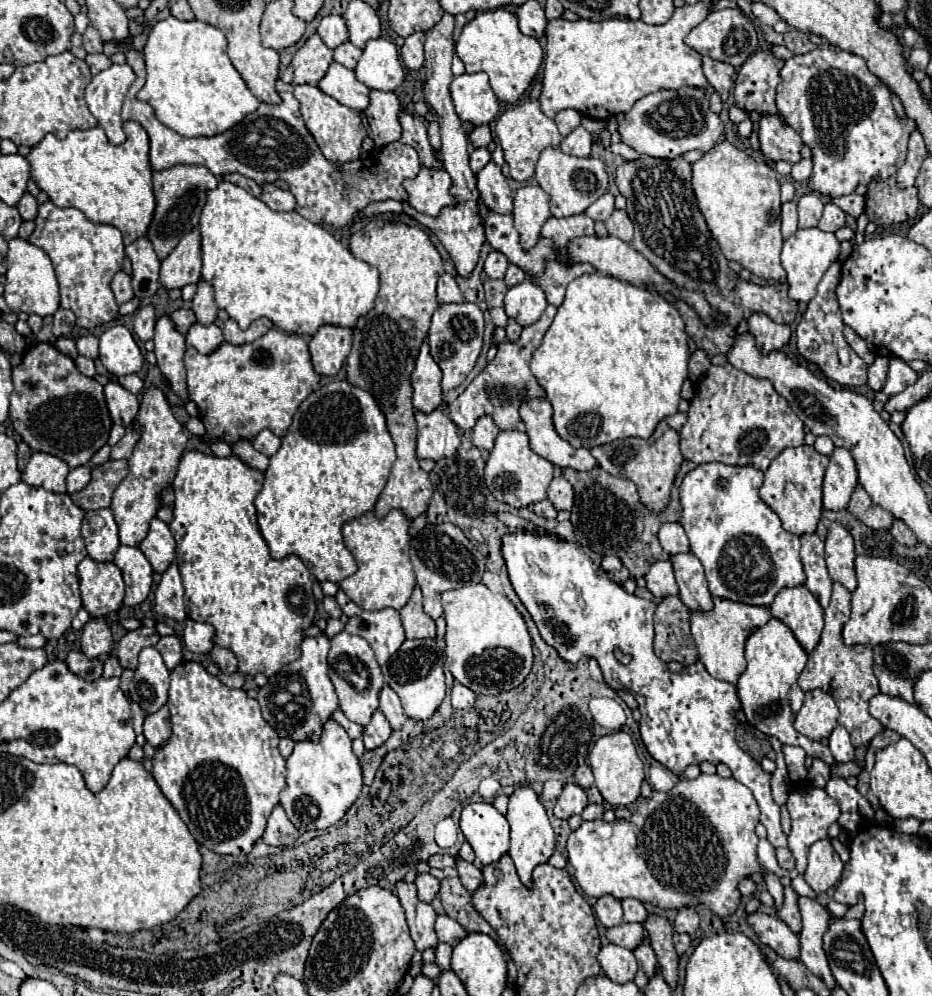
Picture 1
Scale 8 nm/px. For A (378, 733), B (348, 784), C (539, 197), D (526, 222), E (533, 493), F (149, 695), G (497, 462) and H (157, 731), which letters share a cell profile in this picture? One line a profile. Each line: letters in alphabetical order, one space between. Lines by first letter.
A
B
C D
E G
F
H

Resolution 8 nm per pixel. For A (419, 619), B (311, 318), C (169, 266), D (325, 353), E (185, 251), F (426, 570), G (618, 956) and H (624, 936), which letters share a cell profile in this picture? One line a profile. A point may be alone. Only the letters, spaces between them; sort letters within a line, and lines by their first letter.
A
B
C E
D
F
G
H

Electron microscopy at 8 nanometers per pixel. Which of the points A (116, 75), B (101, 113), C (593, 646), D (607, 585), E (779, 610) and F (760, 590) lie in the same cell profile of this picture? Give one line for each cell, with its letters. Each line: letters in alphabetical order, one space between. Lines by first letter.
A B
C D
E
F

